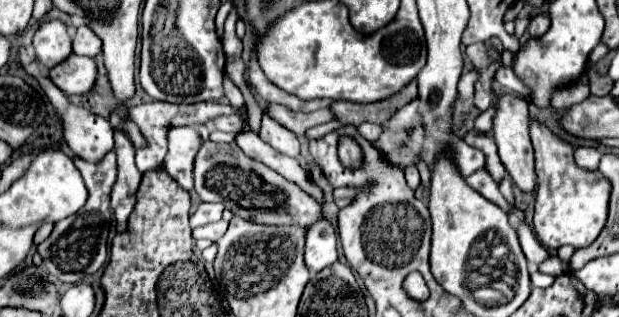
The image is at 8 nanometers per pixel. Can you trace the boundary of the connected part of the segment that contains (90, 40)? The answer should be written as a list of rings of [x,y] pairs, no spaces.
[[[81,25],[77,29],[77,35],[73,37],[73,53],[77,55],[95,57],[97,53],[101,53],[101,45],[101,39],[87,25]]]

